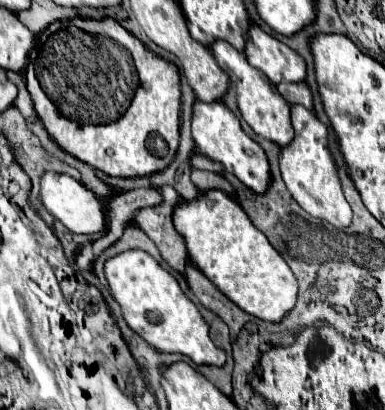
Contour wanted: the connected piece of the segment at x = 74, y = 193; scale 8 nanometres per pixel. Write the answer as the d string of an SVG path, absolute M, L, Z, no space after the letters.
M45 172L41 176L41 204L51 216L55 216L63 226L75 234L97 234L105 228L105 206L103 202L81 182L73 180L69 174Z

